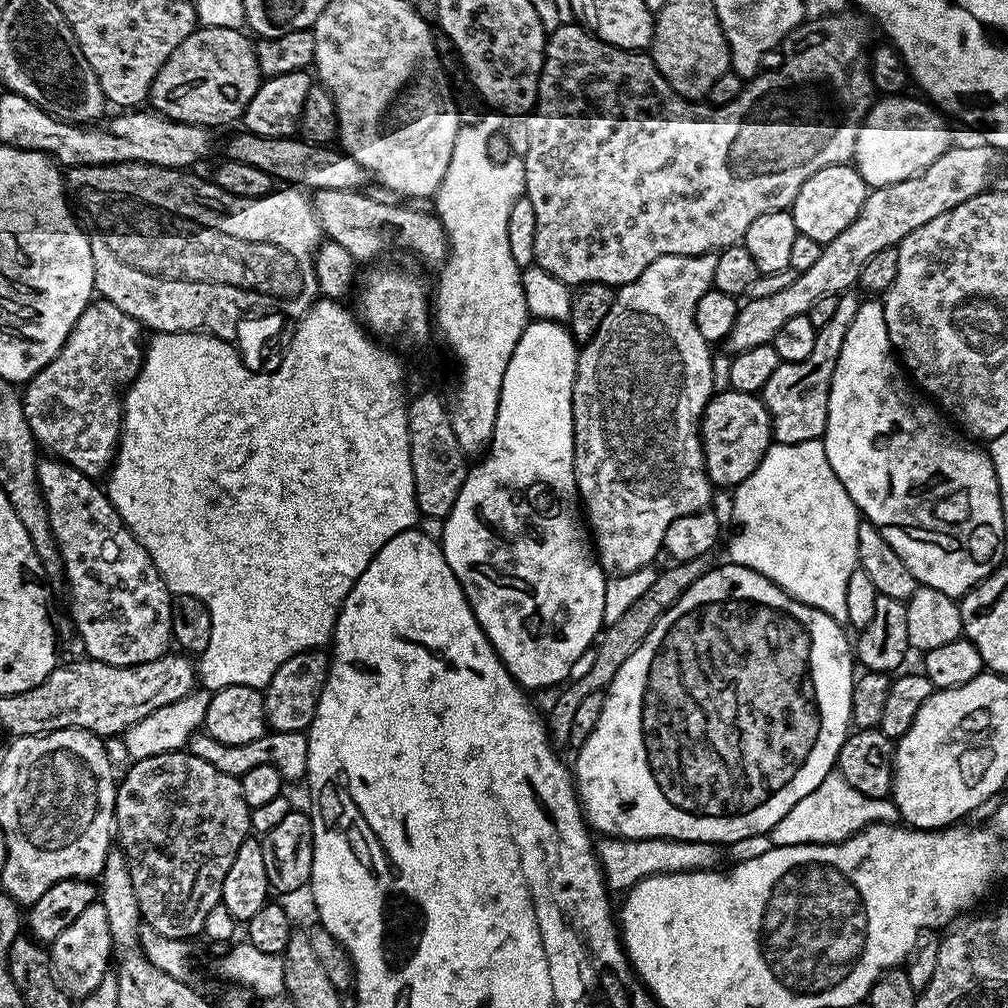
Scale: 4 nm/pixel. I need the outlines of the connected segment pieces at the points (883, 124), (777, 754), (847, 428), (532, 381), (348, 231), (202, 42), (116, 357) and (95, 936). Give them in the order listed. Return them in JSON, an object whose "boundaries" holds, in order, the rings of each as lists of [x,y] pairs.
{"boundaries":[[[[897,94],[877,99],[858,130],[854,167],[869,189],[917,176],[934,162],[934,158],[953,147],[949,121],[931,103],[923,99],[907,100],[906,97]]],[[[724,562],[721,568],[716,566],[709,567],[704,575],[698,577],[692,585],[682,594],[682,598],[676,600],[674,606],[670,606],[670,610],[666,614],[662,614],[662,618],[658,618],[658,622],[654,626],[654,630],[650,630],[650,634],[646,634],[646,638],[642,642],[642,646],[638,646],[638,650],[634,650],[634,654],[630,654],[630,658],[626,658],[626,662],[622,662],[622,670],[618,670],[618,674],[614,674],[614,678],[608,684],[604,705],[602,706],[602,714],[598,718],[596,728],[579,745],[576,756],[576,768],[574,764],[574,780],[578,785],[578,795],[580,803],[586,813],[586,819],[597,833],[602,832],[605,837],[620,837],[622,839],[672,839],[672,840],[693,840],[694,842],[714,843],[723,846],[736,844],[739,840],[748,840],[751,836],[762,837],[768,834],[778,821],[783,818],[796,803],[801,802],[802,798],[810,794],[820,782],[830,775],[836,768],[836,759],[840,753],[840,747],[844,744],[844,739],[850,735],[850,675],[848,676],[848,656],[850,660],[850,640],[844,637],[845,629],[834,618],[830,618],[822,610],[811,608],[808,604],[800,604],[790,594],[786,594],[778,587],[777,584],[770,584],[768,579],[762,574],[758,574],[754,570],[750,570],[741,564]]],[[[876,298],[863,299],[854,314],[853,322],[850,322],[846,337],[842,340],[842,349],[839,350],[838,362],[832,375],[832,385],[828,391],[828,421],[822,437],[826,458],[830,458],[830,466],[834,466],[834,474],[838,474],[842,486],[846,486],[850,498],[860,509],[863,519],[875,526],[882,534],[882,538],[886,538],[886,542],[890,542],[890,546],[896,551],[898,558],[902,558],[902,562],[906,562],[910,574],[914,574],[917,582],[923,587],[942,590],[942,594],[959,598],[965,596],[974,585],[980,584],[990,573],[1005,563],[1004,531],[1006,531],[1006,525],[1003,522],[1003,506],[1000,501],[998,478],[995,476],[995,468],[989,453],[983,447],[982,449],[975,448],[971,444],[971,442],[973,443],[971,439],[965,438],[963,435],[956,436],[955,430],[957,431],[957,429],[931,403],[924,404],[925,397],[923,395],[920,395],[921,397],[915,396],[911,387],[913,388],[913,385],[910,383],[909,377],[902,371],[899,359],[890,342],[889,331],[886,330],[883,303]]],[[[533,319],[524,328],[522,338],[518,338],[518,346],[514,354],[510,354],[510,366],[506,366],[506,374],[502,378],[500,401],[496,411],[494,431],[480,468],[473,467],[468,473],[466,482],[454,502],[448,516],[443,517],[444,540],[442,547],[444,557],[454,570],[458,582],[464,588],[466,598],[472,607],[476,621],[482,626],[486,638],[500,655],[500,661],[508,668],[508,673],[516,679],[525,690],[541,690],[556,685],[563,685],[570,677],[570,666],[578,662],[578,658],[587,648],[593,647],[605,627],[603,620],[603,602],[606,600],[606,573],[600,566],[598,553],[590,535],[590,529],[582,515],[580,493],[576,491],[576,459],[574,458],[574,418],[572,417],[572,391],[576,381],[577,341],[563,323],[552,320]]],[[[315,189],[310,199],[320,218],[320,228],[325,237],[338,246],[350,250],[357,262],[376,260],[387,252],[413,252],[424,264],[443,265],[448,259],[448,236],[440,224],[439,216],[431,211],[419,212],[407,208],[407,203],[387,204],[367,196],[364,190],[322,190]]],[[[197,27],[180,45],[166,58],[166,62],[158,70],[148,92],[151,107],[160,115],[186,122],[187,124],[202,124],[209,130],[216,130],[219,124],[232,124],[241,119],[250,106],[250,98],[260,89],[262,73],[258,66],[258,58],[253,41],[244,37],[239,28],[205,28]]],[[[103,298],[93,299],[86,310],[82,310],[62,350],[58,350],[55,358],[23,385],[26,422],[32,431],[33,440],[43,451],[44,448],[48,451],[45,453],[93,478],[99,477],[99,472],[103,473],[106,466],[111,465],[118,447],[122,419],[120,395],[135,380],[140,372],[140,365],[144,362],[145,349],[142,347],[142,340],[140,344],[140,332],[142,333],[140,323],[126,315],[114,302]]],[[[97,902],[91,904],[62,934],[58,934],[56,940],[50,944],[50,963],[52,974],[56,978],[57,985],[68,993],[69,997],[88,998],[93,990],[102,982],[103,975],[110,971],[108,959],[114,953],[112,935],[110,934],[110,922],[106,918],[104,905]]]]}

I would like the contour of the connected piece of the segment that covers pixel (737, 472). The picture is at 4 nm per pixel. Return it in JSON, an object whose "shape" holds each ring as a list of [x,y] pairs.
{"shape":[[[731,390],[717,391],[704,407],[704,415],[700,417],[700,440],[704,443],[704,465],[708,471],[708,479],[713,485],[720,484],[727,490],[735,489],[762,462],[769,444],[773,443],[772,417],[768,415],[768,408],[759,395],[751,392],[733,392]]]}

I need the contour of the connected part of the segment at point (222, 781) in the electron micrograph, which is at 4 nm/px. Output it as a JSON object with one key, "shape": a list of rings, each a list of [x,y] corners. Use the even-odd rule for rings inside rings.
{"shape":[[[166,750],[162,754],[154,754],[150,758],[142,758],[129,765],[128,773],[125,774],[124,780],[122,776],[116,790],[115,827],[118,829],[118,840],[124,849],[124,855],[128,857],[130,878],[134,882],[134,892],[139,900],[143,923],[166,938],[187,941],[193,938],[192,936],[199,937],[204,931],[206,914],[210,914],[210,910],[214,910],[214,906],[221,903],[222,882],[226,882],[226,873],[230,871],[230,865],[234,863],[234,856],[238,854],[238,848],[242,846],[244,840],[249,839],[252,832],[252,809],[249,808],[242,794],[242,786],[237,777],[218,770],[218,766],[210,766],[210,762],[198,758],[193,752]]]}

